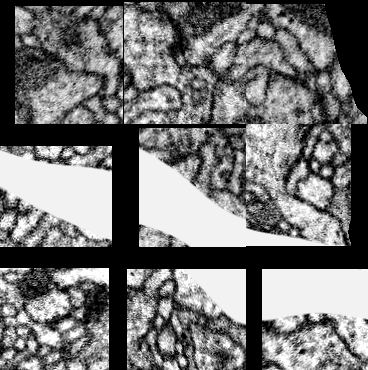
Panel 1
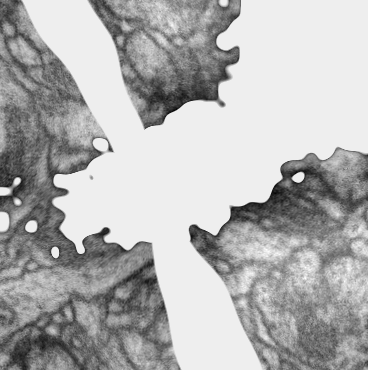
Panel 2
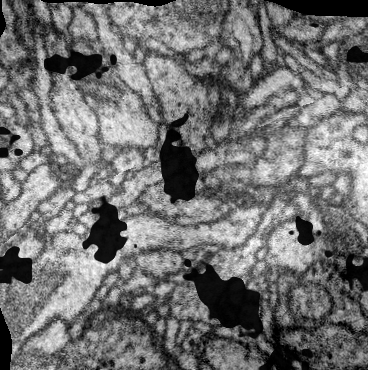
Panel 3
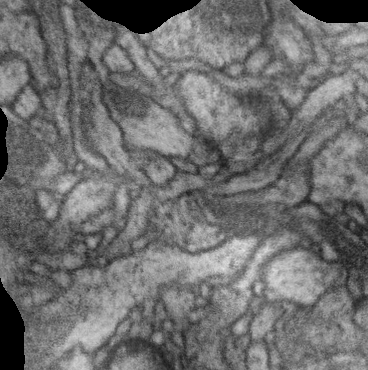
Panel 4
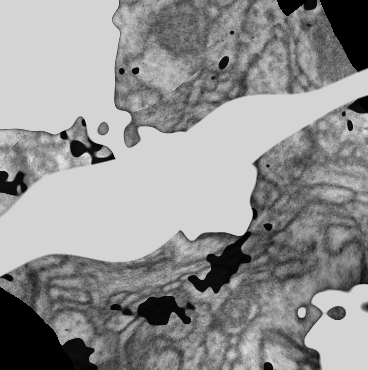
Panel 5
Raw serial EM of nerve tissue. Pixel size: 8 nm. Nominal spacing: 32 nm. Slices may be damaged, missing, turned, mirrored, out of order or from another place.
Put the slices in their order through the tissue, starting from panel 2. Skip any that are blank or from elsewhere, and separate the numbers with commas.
2, 4, 3, 5, 1

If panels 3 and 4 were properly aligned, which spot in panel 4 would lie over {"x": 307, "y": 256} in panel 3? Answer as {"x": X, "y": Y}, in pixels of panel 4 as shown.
{"x": 318, "y": 287}

